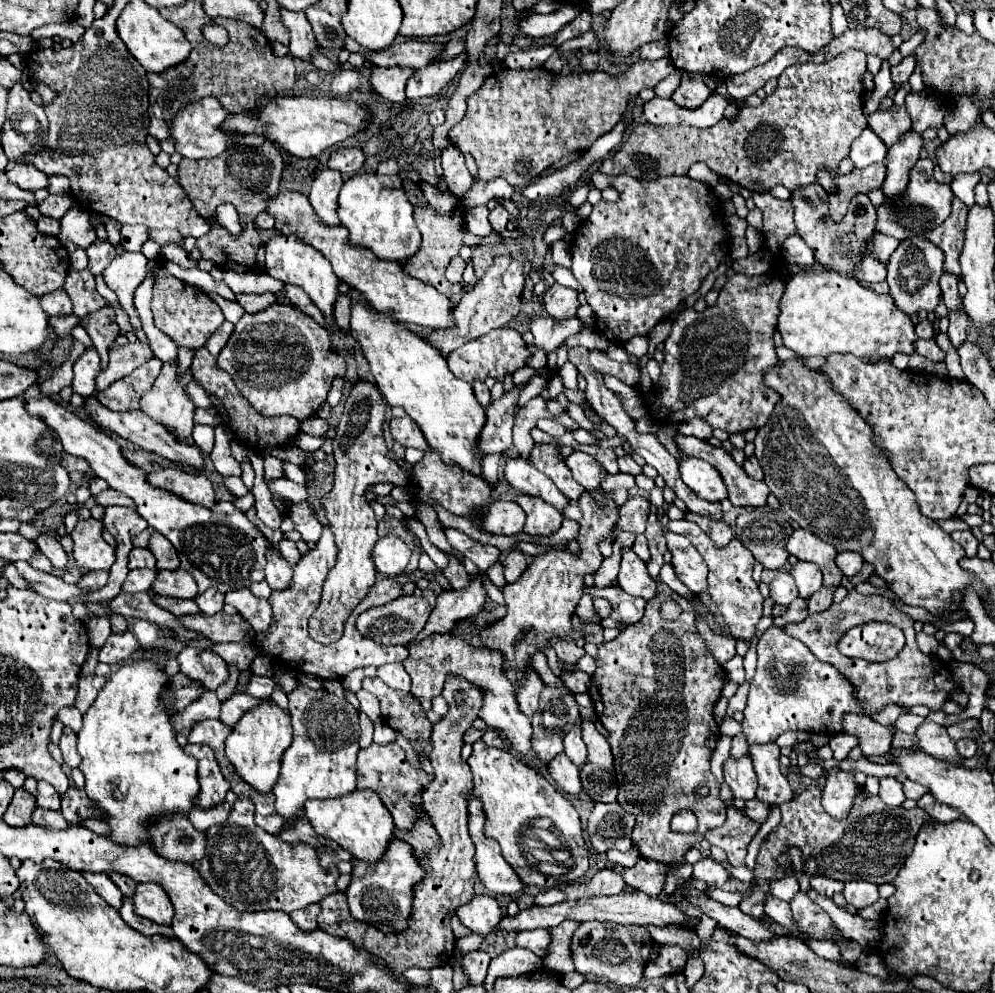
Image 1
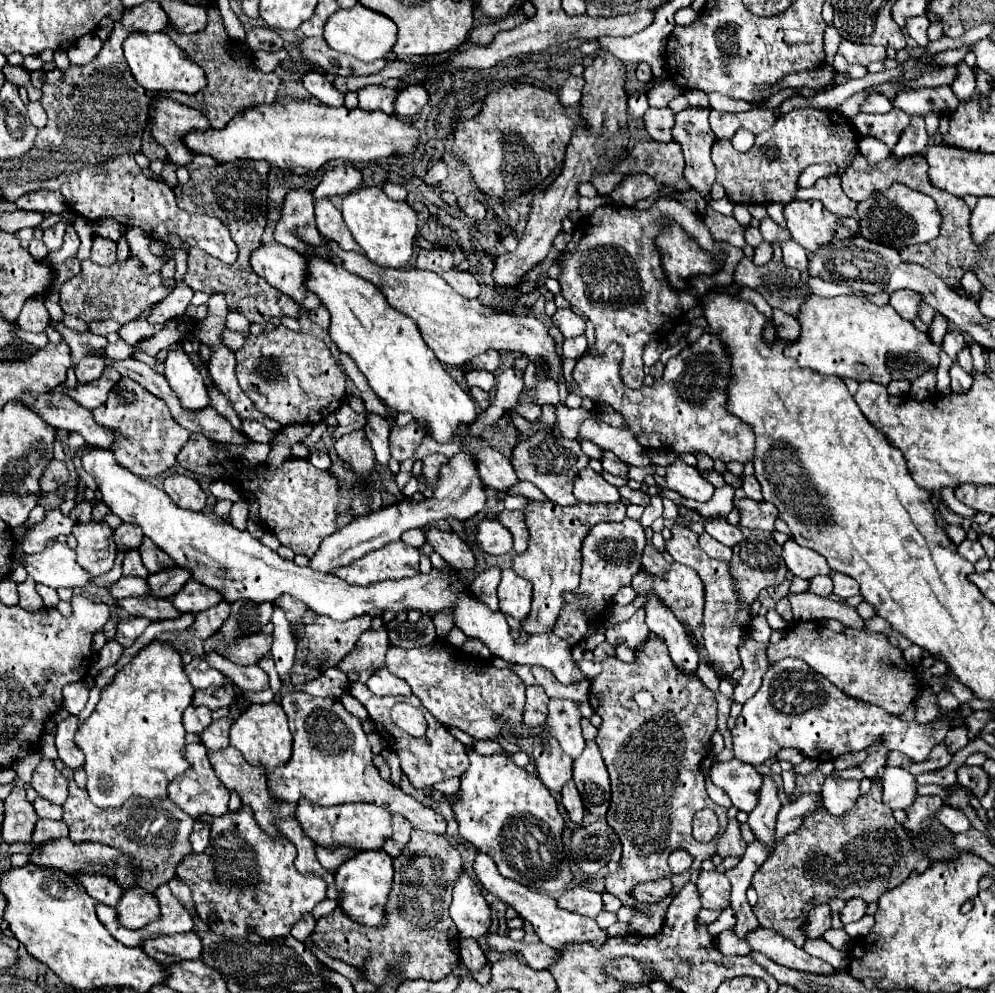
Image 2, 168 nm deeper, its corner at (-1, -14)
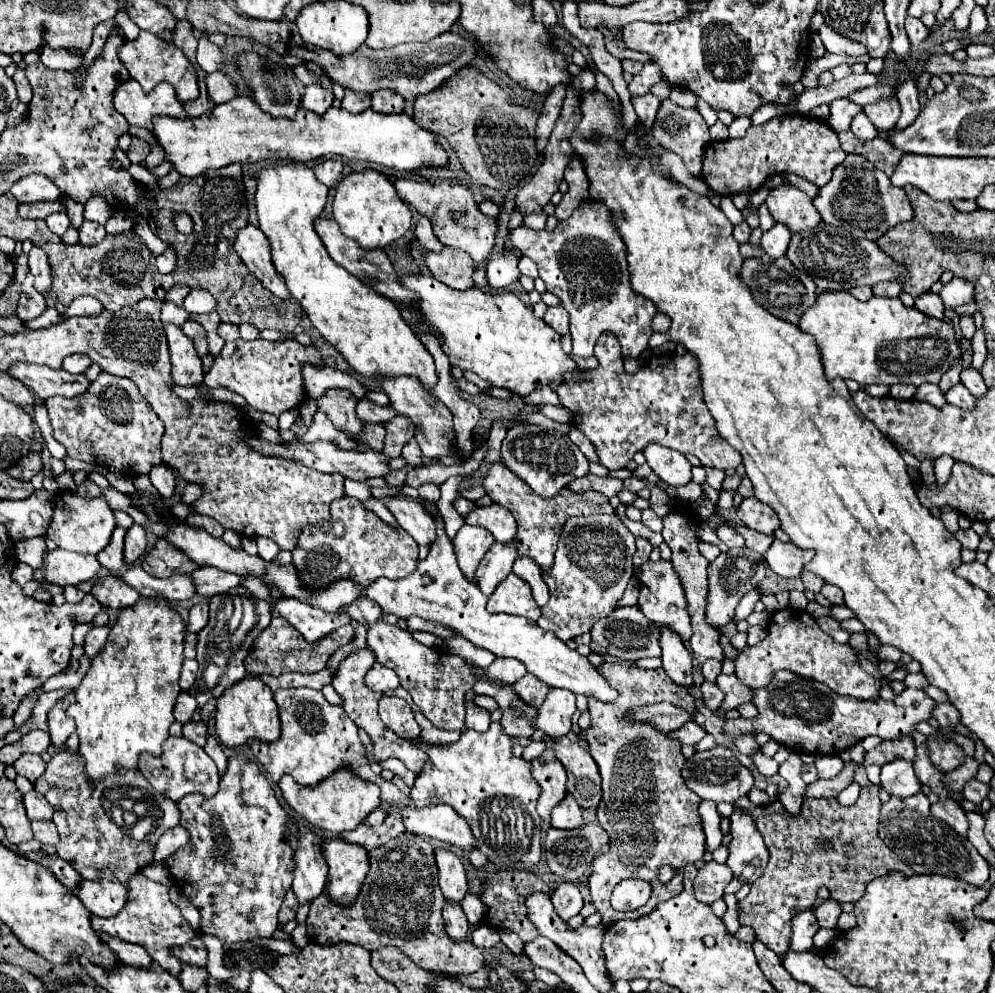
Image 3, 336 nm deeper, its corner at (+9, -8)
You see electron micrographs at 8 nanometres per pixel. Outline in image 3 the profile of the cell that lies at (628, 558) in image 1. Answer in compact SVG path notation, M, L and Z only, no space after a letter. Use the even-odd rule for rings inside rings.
M656 626L660 630L660 646L662 646L662 668L664 672L682 686L692 686L692 654L680 642L678 634L672 634L666 626Z

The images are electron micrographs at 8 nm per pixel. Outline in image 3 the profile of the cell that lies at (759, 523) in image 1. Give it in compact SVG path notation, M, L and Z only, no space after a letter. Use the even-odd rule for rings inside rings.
M722 552L716 560L708 566L708 582L710 582L710 594L708 594L708 624L714 628L722 628L732 620L732 614L740 602L740 598L752 590L752 586L758 586L760 580L766 576L764 558L762 560L750 560L744 556L730 556Z

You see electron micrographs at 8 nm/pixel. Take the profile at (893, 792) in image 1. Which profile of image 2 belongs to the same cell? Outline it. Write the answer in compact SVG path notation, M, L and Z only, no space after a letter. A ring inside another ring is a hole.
M886 768L884 776L884 802L892 810L906 810L916 800L916 778L904 768Z

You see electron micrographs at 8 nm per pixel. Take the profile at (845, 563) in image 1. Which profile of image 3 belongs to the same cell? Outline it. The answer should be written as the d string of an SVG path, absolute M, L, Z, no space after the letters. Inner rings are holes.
M824 584L822 586L822 596L826 600L830 600L832 604L842 604L842 590L838 586L832 586L832 584Z

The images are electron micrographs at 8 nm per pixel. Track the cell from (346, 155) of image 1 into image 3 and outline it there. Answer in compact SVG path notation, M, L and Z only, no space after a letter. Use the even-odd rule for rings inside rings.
M324 160L314 166L314 174L322 184L336 186L342 180L342 168L344 164L340 160Z

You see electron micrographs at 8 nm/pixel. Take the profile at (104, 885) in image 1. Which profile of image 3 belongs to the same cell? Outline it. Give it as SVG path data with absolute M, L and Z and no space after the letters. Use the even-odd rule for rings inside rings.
M142 872L132 876L126 884L128 888L128 902L122 912L114 918L96 918L92 916L92 928L98 934L110 934L114 938L132 942L132 944L142 944L146 946L148 954L172 976L178 976L182 970L182 964L178 958L170 954L170 946L182 946L190 942L196 934L190 928L190 924L182 918L180 908L170 902L168 898L168 888L164 884L158 884L150 878L146 878Z

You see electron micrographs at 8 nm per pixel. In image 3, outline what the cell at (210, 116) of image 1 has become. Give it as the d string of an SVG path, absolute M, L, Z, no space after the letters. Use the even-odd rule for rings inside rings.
M128 80L116 88L114 106L132 126L142 126L152 130L154 116L170 116L170 118L186 118L186 110L182 102L176 98L172 86L158 84L152 92L144 92L136 80Z

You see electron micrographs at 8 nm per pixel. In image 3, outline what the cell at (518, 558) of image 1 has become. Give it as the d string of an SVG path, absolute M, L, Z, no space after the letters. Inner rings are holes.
M514 572L504 578L494 594L488 598L488 612L504 612L504 614L516 614L524 616L532 622L540 618L540 608L532 598L530 584L516 576Z

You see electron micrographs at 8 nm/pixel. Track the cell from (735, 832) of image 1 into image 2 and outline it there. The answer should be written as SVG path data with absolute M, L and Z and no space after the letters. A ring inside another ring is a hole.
M730 820L726 832L718 840L718 854L722 858L726 858L726 856L740 856L742 858L744 850L746 850L746 842L740 836L740 824L738 824L738 820Z

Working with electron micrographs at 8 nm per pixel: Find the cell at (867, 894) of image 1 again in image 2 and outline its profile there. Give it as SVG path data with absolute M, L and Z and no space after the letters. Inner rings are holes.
M854 898L854 900L848 900L846 906L842 908L840 920L842 920L842 924L850 924L850 922L860 920L864 914L866 914L866 902Z

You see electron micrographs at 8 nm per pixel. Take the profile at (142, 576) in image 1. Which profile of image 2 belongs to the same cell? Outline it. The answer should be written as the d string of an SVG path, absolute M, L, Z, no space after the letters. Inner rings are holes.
M176 566L176 568L168 568L168 570L160 570L156 574L150 574L148 582L150 582L152 596L172 598L190 578L192 578L192 574L186 568Z

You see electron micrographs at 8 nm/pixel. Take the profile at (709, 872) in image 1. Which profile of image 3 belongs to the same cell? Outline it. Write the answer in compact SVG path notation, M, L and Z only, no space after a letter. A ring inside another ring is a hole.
M706 862L704 868L698 870L696 882L694 882L694 894L700 902L712 904L722 898L726 884L732 880L732 870L726 864L718 862Z

